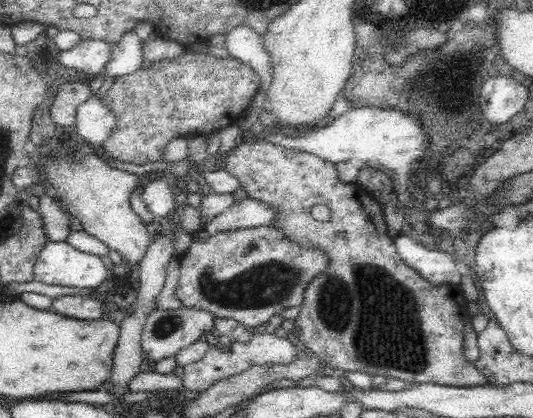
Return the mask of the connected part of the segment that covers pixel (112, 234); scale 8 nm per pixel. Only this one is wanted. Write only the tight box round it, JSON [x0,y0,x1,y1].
[44,155,152,271]

